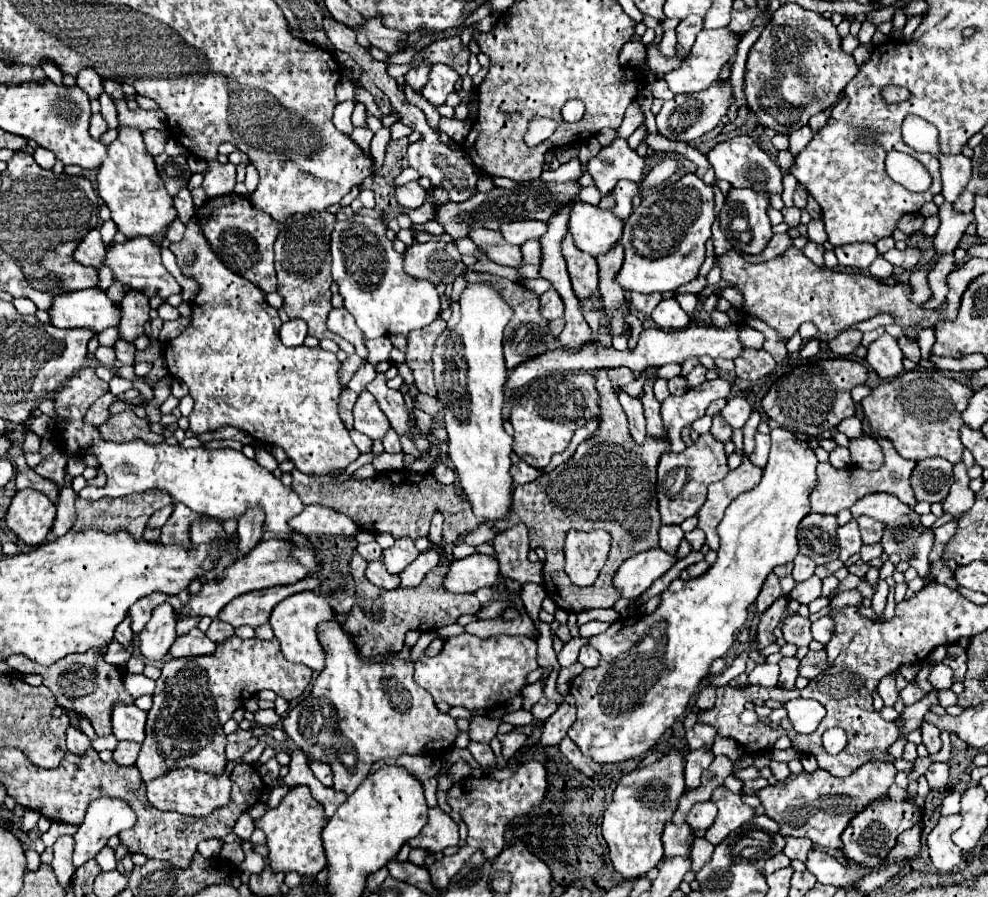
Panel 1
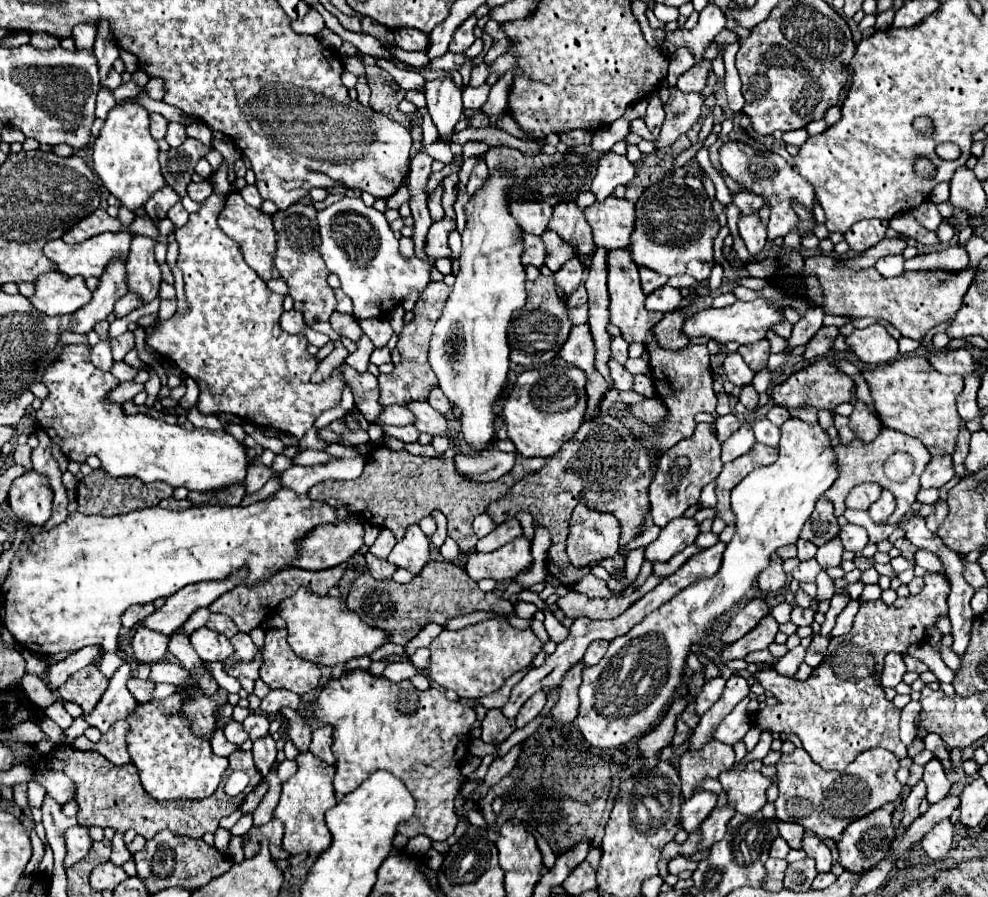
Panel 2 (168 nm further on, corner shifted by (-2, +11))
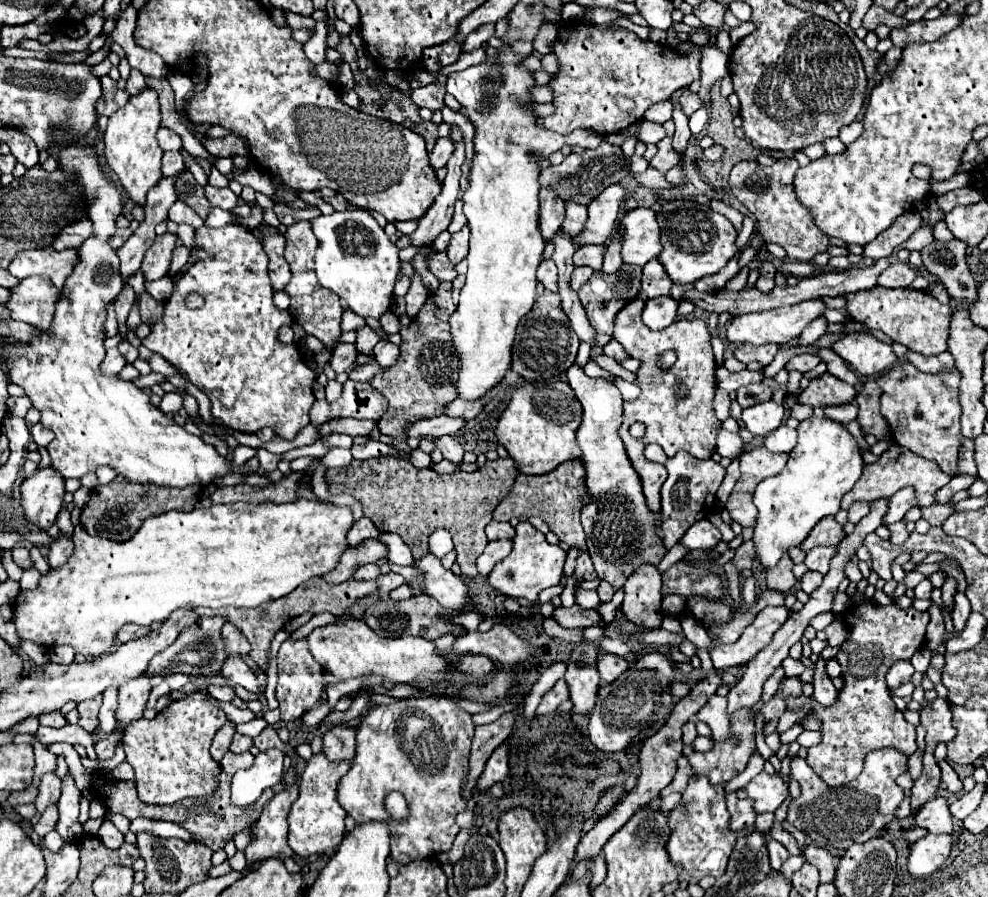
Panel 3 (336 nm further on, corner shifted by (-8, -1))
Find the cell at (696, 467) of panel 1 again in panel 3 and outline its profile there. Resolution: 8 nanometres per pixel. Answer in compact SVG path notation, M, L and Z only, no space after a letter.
M679 451L667 463L669 477L661 487L661 531L663 547L671 549L679 537L699 519L705 519L715 505L715 493L723 483L725 469L713 459L697 459L687 451Z

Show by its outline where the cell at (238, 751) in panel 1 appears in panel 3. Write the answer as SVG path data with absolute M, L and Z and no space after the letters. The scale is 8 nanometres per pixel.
M235 733L235 737L233 737L233 743L231 743L231 751L235 751L235 753L245 753L245 751L249 751L253 747L253 741L251 741L251 737L247 737L247 735L241 735L241 733Z

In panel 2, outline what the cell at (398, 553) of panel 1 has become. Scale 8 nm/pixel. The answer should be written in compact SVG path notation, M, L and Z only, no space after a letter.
M409 525L405 537L397 541L387 561L407 569L413 575L419 575L421 569L431 561L429 553L431 553L431 543L425 537L425 533L419 529L419 525Z

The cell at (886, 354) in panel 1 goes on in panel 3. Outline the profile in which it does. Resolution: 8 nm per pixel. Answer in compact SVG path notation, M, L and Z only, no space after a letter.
M847 333L831 349L841 355L852 370L864 376L885 373L897 361L893 347L875 339L871 333Z

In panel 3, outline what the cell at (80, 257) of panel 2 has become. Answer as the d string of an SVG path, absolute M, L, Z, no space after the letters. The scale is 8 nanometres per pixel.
M33 249L23 251L15 257L15 261L9 265L9 273L17 279L25 279L31 275L45 275L53 281L55 287L63 289L65 279L79 263L79 251L77 249L65 249L55 251L51 249Z

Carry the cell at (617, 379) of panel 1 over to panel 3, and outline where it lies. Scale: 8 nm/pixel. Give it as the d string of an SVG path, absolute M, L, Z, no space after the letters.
M611 339L611 341L603 347L603 353L605 353L607 357L613 357L615 361L625 361L625 359L629 359L629 353L625 353L623 345L619 345L619 341L615 341L615 339Z

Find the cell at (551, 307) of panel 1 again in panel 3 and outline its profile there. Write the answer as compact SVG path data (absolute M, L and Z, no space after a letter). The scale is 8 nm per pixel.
M577 267L573 273L571 273L571 287L577 291L595 271L591 267Z

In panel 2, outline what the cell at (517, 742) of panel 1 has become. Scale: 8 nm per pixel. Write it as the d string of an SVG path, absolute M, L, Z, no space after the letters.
M537 691L533 697L529 697L517 715L517 727L525 727L529 721L533 721L541 713L545 703L547 703L547 691Z

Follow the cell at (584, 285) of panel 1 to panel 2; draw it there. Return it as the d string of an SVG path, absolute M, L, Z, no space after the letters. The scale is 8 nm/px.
M565 201L555 207L553 217L549 221L549 229L557 231L565 241L575 245L581 259L589 257L595 251L589 223L585 221L585 215L575 201Z

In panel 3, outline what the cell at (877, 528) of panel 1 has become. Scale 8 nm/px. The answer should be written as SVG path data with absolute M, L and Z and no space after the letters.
M901 489L899 493L889 497L887 513L883 517L883 525L891 525L897 521L903 521L905 513L915 507L915 491L913 489Z

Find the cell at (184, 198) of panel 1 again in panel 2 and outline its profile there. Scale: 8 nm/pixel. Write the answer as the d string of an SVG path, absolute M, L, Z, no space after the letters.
M203 179L203 181L199 181L199 183L191 183L191 185L187 187L187 191L189 191L189 197L191 197L193 201L205 201L205 199L213 193L213 185L211 185L209 179Z

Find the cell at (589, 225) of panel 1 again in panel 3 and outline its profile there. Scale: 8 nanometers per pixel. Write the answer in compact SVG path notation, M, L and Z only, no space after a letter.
M631 209L621 219L623 227L621 239L621 257L627 265L643 267L647 261L655 259L661 253L659 245L659 225L655 221L653 209Z

